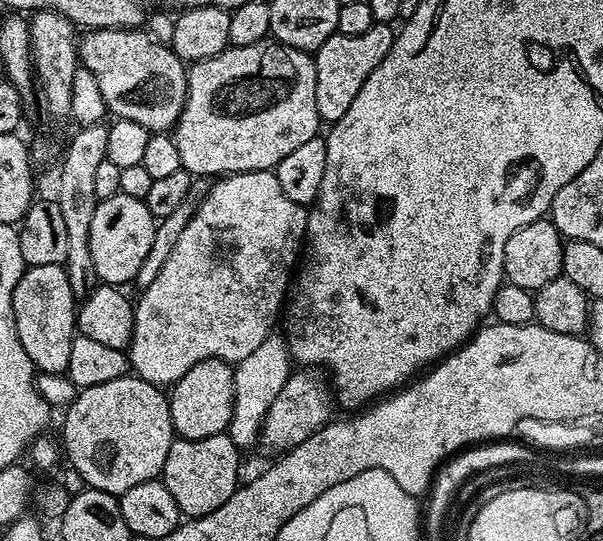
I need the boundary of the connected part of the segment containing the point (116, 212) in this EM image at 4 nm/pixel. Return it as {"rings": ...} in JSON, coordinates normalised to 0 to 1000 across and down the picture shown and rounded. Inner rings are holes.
{"rings":[[[201,355],[161,375],[156,405],[149,409],[149,471],[156,475],[156,499],[166,525],[207,529],[206,525],[217,527],[224,519],[229,497],[242,479],[242,470],[249,470],[249,453],[255,449],[260,412],[260,401],[249,396],[237,370],[216,366]]]}

